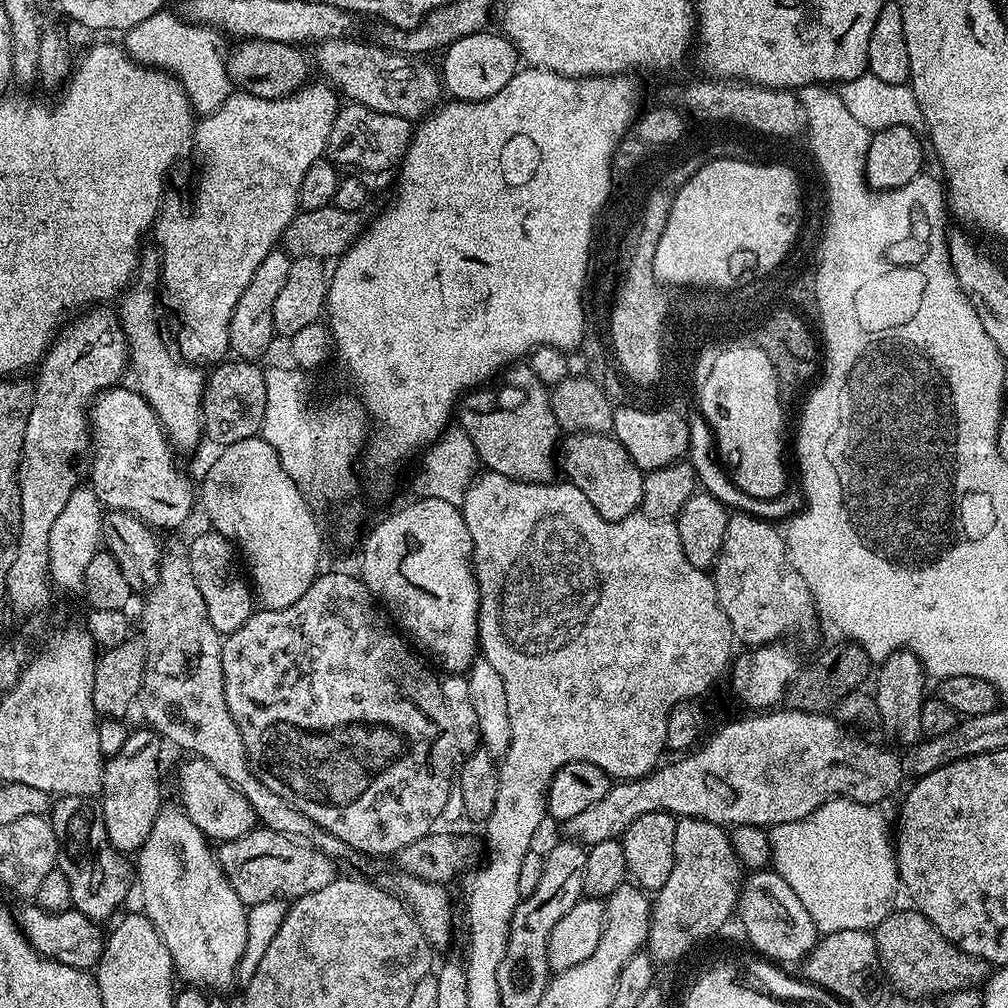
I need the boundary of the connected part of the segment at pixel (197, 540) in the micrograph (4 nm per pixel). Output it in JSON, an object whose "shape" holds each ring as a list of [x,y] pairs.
{"shape":[[[213,530],[200,532],[186,547],[186,555],[190,562],[190,574],[194,574],[194,582],[198,582],[198,590],[202,593],[202,602],[206,602],[206,614],[214,626],[222,634],[238,630],[254,611],[253,588],[242,567],[241,557],[235,544],[223,534]]]}

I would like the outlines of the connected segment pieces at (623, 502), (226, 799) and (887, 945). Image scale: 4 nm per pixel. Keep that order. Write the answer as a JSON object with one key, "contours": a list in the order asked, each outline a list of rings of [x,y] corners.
{"contours":[[[[581,432],[569,435],[558,452],[558,464],[567,483],[578,486],[586,494],[590,506],[607,520],[621,520],[633,515],[642,502],[642,482],[645,473],[626,454],[624,447],[611,435]]],[[[188,758],[188,761],[180,768],[176,776],[176,788],[180,791],[179,807],[202,830],[202,834],[212,842],[223,842],[242,838],[253,828],[257,827],[258,821],[250,802],[242,798],[242,794],[210,762],[199,758]]],[[[915,910],[889,912],[874,929],[878,958],[884,967],[889,985],[908,1000],[924,1000],[927,996],[943,997],[950,992],[983,985],[990,975],[990,965],[984,959],[966,954]]]]}

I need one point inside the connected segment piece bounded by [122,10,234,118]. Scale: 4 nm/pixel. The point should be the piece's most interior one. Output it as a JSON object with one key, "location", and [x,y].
{"location":[191,52]}

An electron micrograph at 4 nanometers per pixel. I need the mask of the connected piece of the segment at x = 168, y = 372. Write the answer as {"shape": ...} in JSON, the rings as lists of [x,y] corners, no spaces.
{"shape":[[[155,251],[143,253],[138,279],[119,297],[120,328],[128,339],[128,359],[131,375],[136,375],[135,387],[160,419],[168,442],[177,453],[192,452],[204,436],[204,386],[206,376],[199,367],[183,359],[164,341],[160,320],[156,317],[157,287],[160,278],[160,257]]]}

